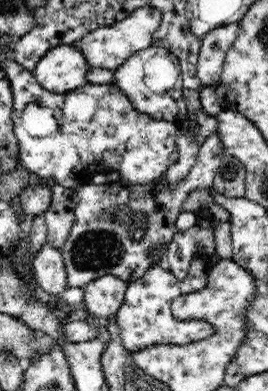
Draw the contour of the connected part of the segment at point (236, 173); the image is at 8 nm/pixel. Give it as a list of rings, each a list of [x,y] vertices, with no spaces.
[[[227,155],[216,170],[214,191],[232,198],[245,196],[245,168],[236,157]]]

